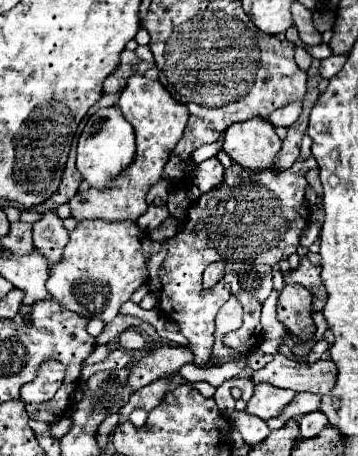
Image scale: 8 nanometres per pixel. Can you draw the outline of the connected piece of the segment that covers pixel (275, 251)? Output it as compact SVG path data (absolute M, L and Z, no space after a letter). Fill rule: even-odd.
M315 158L297 160L289 170L275 172L247 172L239 164L225 170L225 180L217 190L203 194L195 206L191 206L181 230L167 240L167 258L159 270L161 294L159 312L179 324L179 332L189 338L191 352L195 354L195 366L205 366L211 358L215 314L229 296L237 296L235 264L277 264L281 258L289 258L297 250L297 238L301 238L309 210L305 204L305 174L317 168ZM211 262L227 262L227 274L215 288L203 288L203 270Z

